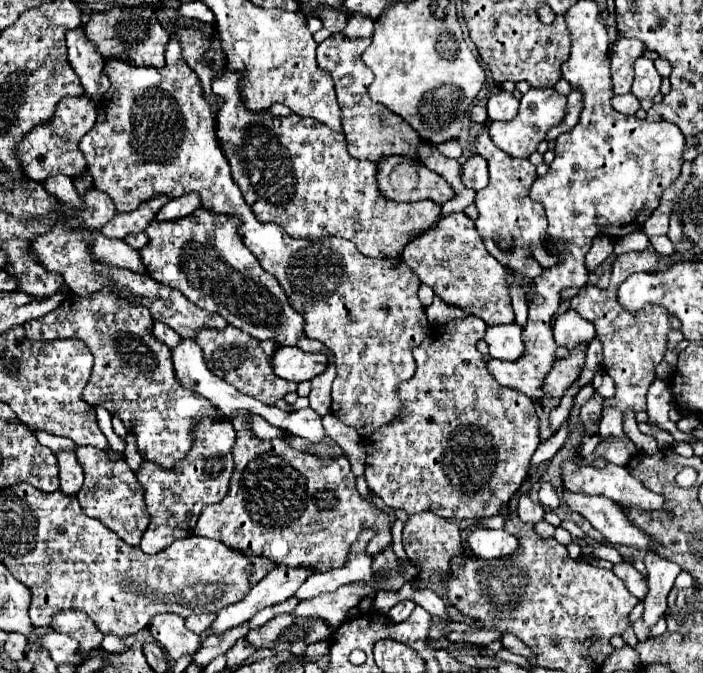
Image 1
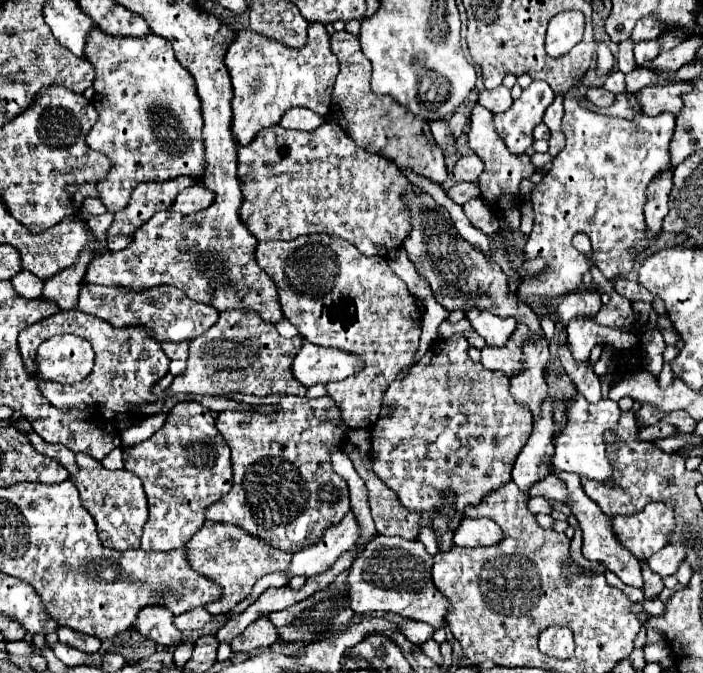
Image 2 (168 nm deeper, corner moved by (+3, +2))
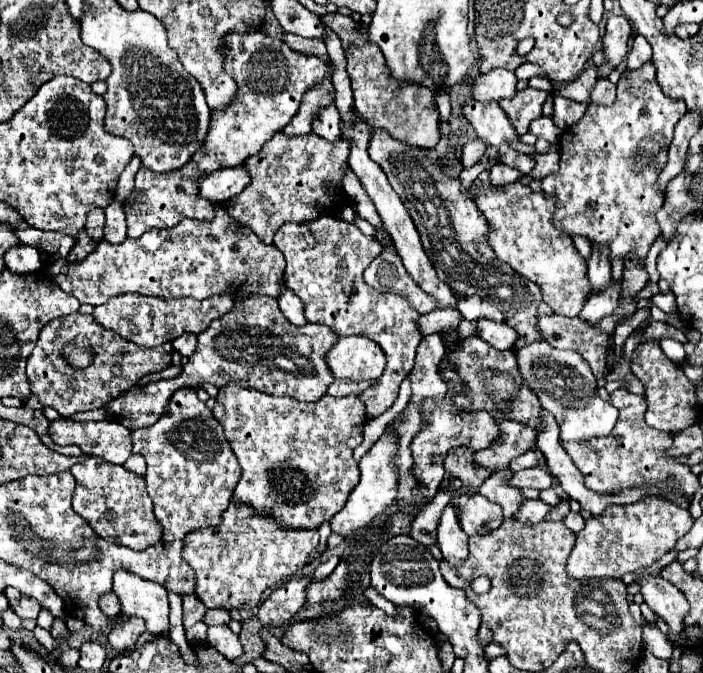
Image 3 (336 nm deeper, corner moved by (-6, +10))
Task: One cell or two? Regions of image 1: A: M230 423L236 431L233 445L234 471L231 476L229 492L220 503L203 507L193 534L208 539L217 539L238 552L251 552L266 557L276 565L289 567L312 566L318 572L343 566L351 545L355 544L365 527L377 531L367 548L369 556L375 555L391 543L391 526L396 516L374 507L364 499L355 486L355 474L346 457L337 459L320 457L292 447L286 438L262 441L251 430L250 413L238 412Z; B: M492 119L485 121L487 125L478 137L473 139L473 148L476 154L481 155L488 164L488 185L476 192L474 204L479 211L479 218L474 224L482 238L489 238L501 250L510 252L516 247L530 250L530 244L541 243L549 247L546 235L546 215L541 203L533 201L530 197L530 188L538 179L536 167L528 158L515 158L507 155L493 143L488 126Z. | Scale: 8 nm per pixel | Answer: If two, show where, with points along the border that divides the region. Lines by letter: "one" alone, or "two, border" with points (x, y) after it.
A: one
B: one

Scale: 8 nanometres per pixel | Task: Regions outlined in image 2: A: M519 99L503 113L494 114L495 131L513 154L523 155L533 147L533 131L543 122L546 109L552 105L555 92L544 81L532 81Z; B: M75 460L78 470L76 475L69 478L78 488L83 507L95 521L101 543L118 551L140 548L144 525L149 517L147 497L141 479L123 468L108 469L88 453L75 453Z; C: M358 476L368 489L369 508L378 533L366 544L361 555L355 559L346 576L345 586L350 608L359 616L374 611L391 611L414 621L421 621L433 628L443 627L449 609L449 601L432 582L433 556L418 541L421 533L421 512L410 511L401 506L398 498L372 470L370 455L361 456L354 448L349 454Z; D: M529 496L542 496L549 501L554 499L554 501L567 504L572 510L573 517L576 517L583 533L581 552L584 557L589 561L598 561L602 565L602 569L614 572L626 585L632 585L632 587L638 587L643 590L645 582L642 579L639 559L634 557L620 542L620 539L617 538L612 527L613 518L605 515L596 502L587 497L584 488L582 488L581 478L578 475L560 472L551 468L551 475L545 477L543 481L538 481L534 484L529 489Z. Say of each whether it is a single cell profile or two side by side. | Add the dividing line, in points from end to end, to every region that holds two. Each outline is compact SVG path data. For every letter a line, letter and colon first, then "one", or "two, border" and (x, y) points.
A: one
B: one
C: two, border (378, 534), (398, 535), (417, 541)
D: two, border (551, 474), (553, 473), (567, 489), (567, 503)

